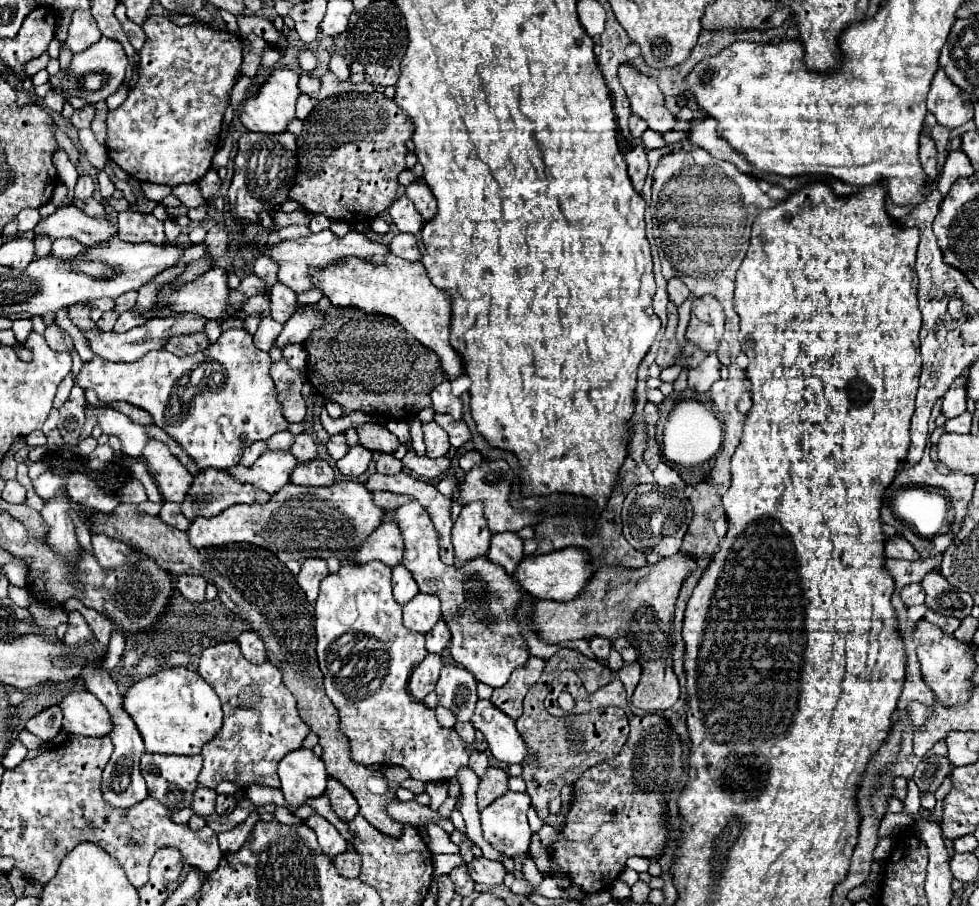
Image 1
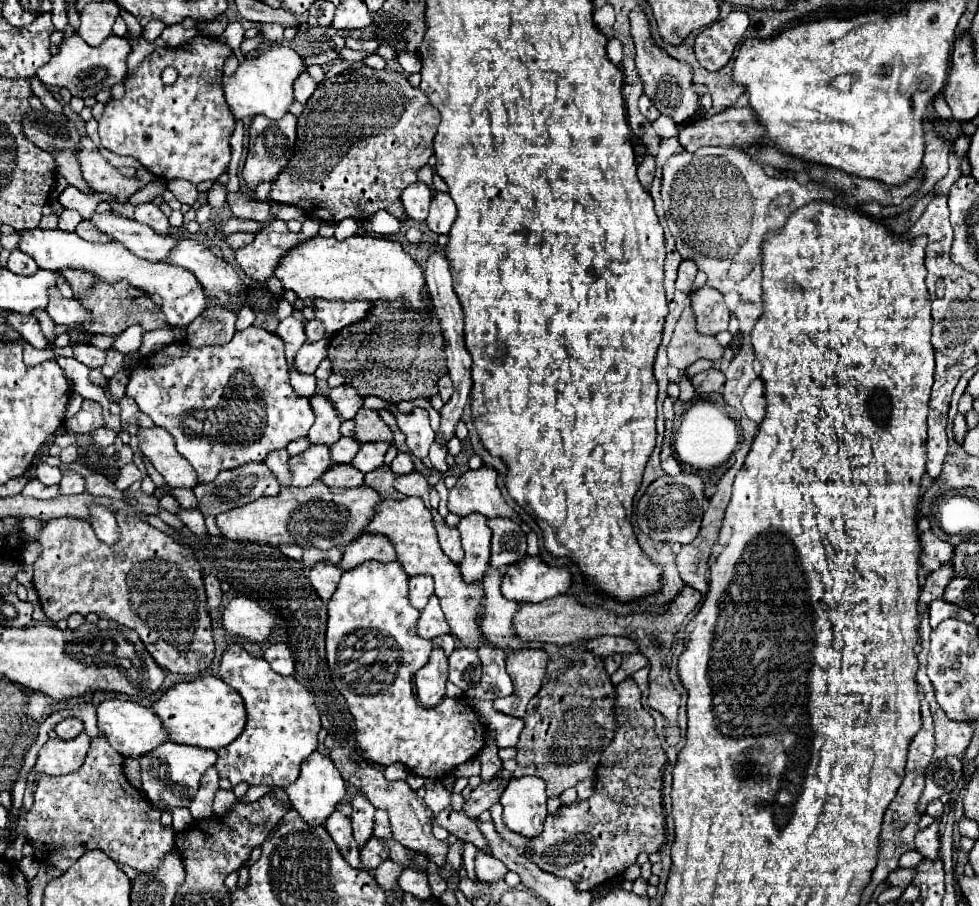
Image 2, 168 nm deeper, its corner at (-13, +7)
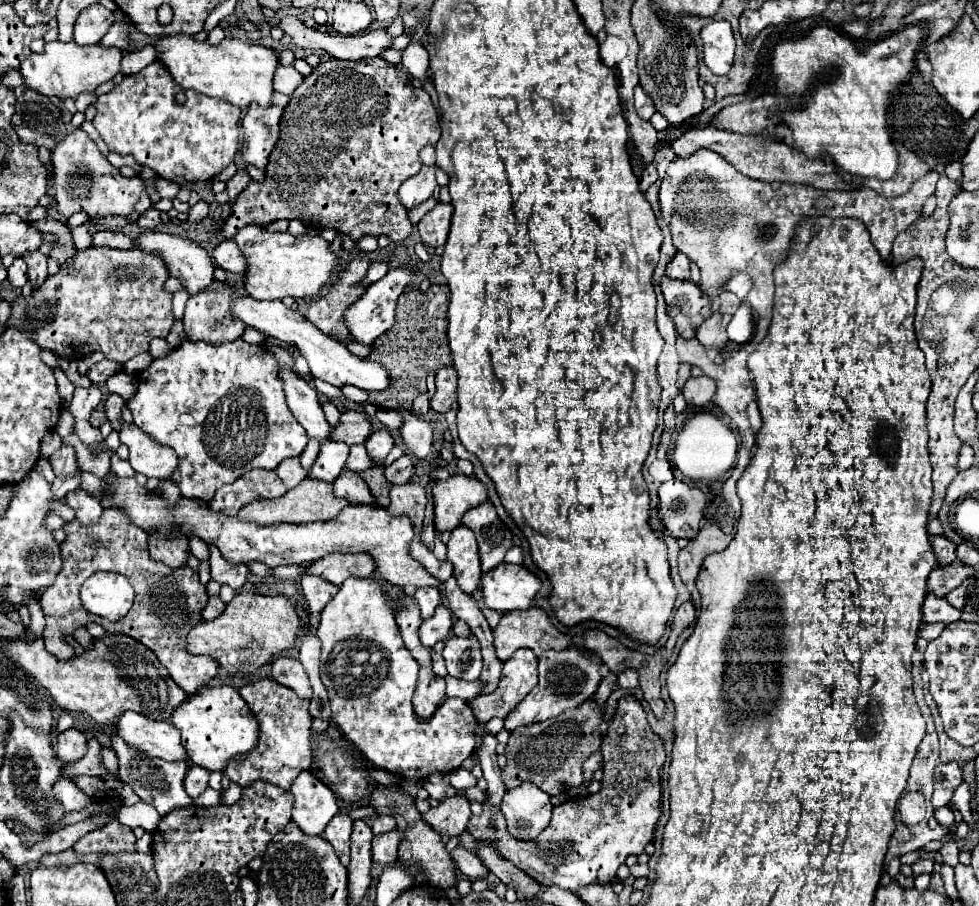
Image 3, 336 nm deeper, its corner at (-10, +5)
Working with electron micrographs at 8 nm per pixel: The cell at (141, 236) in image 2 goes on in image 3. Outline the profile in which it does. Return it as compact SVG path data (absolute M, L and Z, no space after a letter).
M155 230L139 234L135 240L137 240L137 248L141 248L143 252L161 256L169 276L179 278L181 284L191 292L191 296L201 292L203 288L207 288L207 284L211 284L211 280L213 280L213 260L209 258L209 254L197 242L183 238L183 236L175 236L175 234L155 232Z

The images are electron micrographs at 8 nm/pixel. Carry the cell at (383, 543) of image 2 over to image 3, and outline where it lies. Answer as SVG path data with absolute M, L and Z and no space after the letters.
M367 554L323 556L323 560L317 560L309 566L309 574L319 574L337 586L341 586L343 580L349 576L359 576L359 578L373 576L375 570L377 570L377 564Z

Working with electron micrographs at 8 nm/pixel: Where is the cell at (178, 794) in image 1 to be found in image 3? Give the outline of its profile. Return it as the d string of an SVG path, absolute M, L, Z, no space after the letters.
M115 736L111 738L111 748L117 752L117 758L119 758L119 778L123 782L127 782L145 804L151 804L159 812L159 816L165 816L167 812L173 812L177 808L191 808L193 806L193 798L187 796L187 792L183 790L185 776L191 768L189 760L167 762L167 760L159 760L159 758L131 754L131 748Z

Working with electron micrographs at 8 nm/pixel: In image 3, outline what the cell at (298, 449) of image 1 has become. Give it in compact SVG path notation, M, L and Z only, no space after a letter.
M351 446L349 450L349 456L347 456L347 464L345 464L349 470L355 470L355 472L363 472L371 466L375 466L375 462L369 460L367 452L365 452L365 446Z

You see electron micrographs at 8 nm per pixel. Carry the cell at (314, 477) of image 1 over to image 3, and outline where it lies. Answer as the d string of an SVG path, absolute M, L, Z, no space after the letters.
M343 470L339 474L339 478L333 482L333 492L335 492L335 498L345 498L351 504L357 504L357 502L373 504L375 502L363 478L351 470Z

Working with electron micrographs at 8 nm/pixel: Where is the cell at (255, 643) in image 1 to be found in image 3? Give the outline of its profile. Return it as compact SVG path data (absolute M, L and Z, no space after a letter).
M279 656L271 662L271 674L273 674L275 682L295 690L299 698L311 698L309 678L299 660L295 660L291 656Z

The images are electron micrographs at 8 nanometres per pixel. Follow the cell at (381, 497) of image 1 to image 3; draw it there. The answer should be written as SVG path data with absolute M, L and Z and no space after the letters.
M373 466L373 468L365 470L361 474L361 478L367 482L375 502L379 506L389 506L389 488L391 488L391 484L387 482L387 478L383 474L383 466Z

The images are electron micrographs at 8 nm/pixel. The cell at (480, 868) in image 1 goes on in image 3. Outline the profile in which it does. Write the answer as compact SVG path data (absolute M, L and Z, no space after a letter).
M455 848L453 850L453 860L457 864L457 868L469 878L469 880L477 880L477 878L485 878L489 874L489 870L483 866L483 862L469 850L463 848Z

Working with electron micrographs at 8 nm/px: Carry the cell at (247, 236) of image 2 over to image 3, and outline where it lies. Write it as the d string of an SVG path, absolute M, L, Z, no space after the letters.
M261 226L241 228L235 238L239 250L247 259L244 289L251 296L263 298L303 298L313 300L337 274L339 258L329 248L329 242L319 234L315 236L291 236L289 232L267 232Z

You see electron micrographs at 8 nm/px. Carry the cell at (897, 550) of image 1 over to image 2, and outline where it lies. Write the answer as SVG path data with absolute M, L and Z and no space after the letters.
M932 530L922 532L920 538L922 538L922 550L924 550L926 556L936 558L942 564L948 564L954 558L954 546L944 542L944 540L940 540L940 538L936 538Z

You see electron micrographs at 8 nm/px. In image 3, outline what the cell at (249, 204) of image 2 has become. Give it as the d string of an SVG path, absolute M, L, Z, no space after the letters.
M237 170L237 174L227 182L227 194L229 194L229 202L235 202L237 196L251 184L251 178L247 174L247 170Z

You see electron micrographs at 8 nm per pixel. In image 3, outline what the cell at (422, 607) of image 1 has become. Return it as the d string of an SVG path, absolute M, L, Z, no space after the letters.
M439 604L435 608L435 614L427 620L423 620L421 628L419 628L419 638L423 646L433 646L439 640L445 640L449 636L449 630L453 628L453 616L451 610L443 604Z

